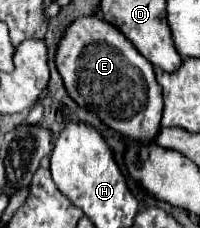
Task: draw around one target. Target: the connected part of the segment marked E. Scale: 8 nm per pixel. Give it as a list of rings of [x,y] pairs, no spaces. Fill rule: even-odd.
[[[101,16],[77,18],[63,34],[55,56],[69,96],[81,108],[93,112],[103,124],[121,132],[133,142],[151,144],[161,130],[163,98],[155,80],[155,68],[129,40]]]

